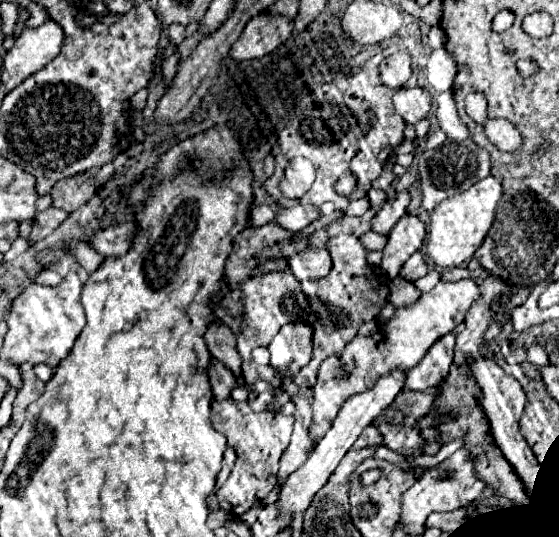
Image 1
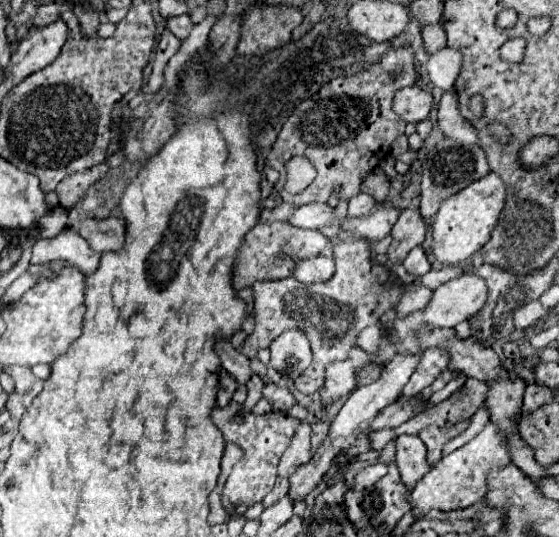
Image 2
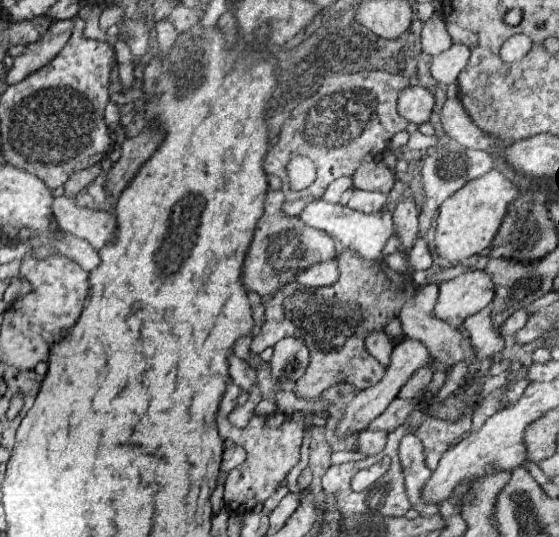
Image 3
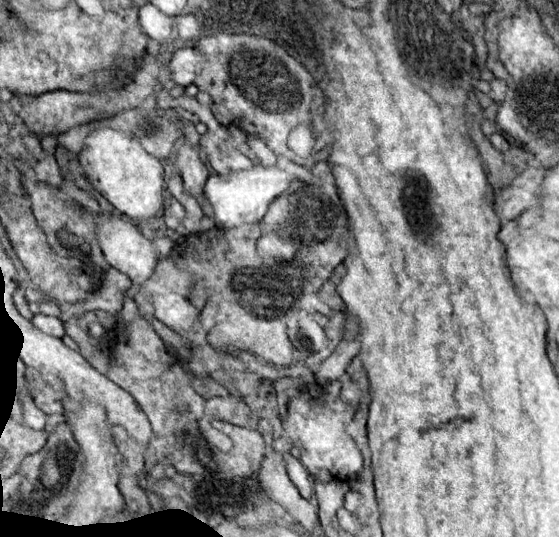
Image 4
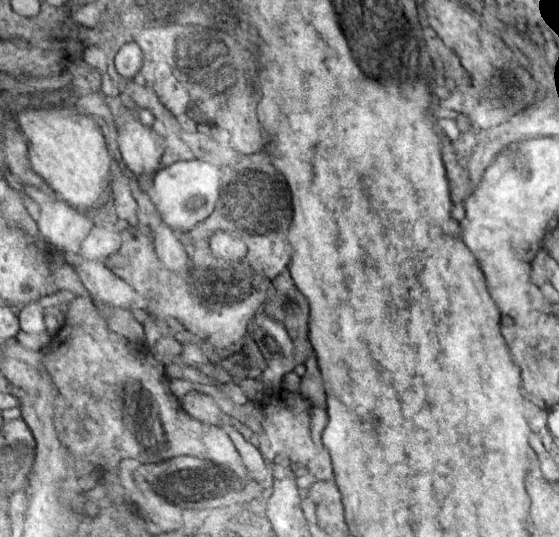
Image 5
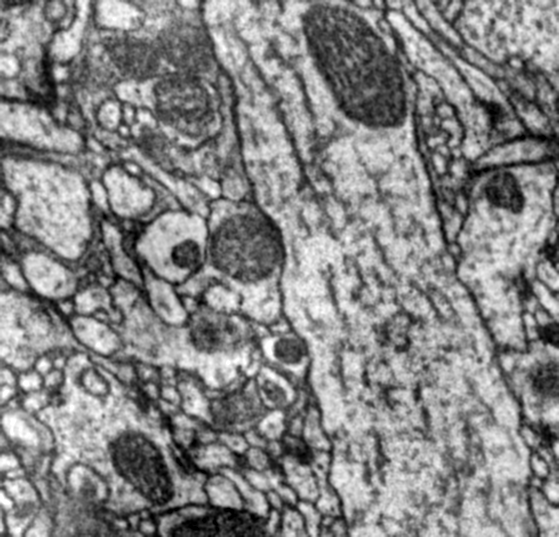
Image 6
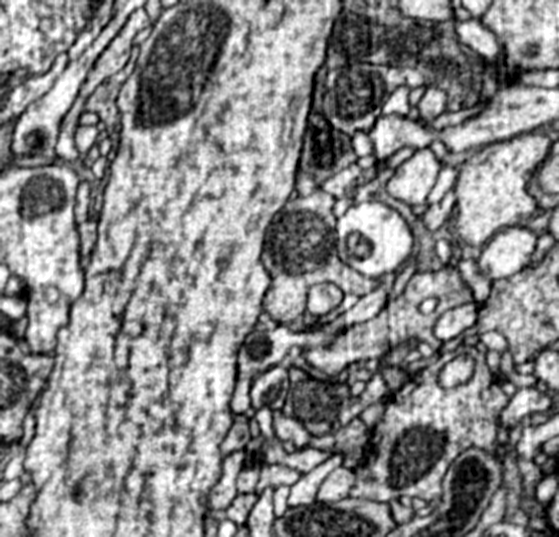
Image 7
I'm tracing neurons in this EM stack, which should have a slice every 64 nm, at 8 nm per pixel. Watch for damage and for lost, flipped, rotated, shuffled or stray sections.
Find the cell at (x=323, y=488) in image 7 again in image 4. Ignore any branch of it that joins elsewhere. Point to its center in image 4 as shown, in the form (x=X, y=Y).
(x=271, y=476)

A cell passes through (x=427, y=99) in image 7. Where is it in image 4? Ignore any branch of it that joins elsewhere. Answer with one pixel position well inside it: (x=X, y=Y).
(x=186, y=63)

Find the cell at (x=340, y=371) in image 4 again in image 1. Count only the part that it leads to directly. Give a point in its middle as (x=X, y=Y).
(x=221, y=341)

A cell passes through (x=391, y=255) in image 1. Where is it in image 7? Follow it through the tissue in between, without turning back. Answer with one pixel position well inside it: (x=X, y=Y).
(x=414, y=179)

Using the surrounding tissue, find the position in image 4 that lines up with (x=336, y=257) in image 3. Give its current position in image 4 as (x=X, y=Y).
(x=262, y=223)

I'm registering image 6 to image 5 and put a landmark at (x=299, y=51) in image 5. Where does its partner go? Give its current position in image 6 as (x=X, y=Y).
(x=281, y=95)

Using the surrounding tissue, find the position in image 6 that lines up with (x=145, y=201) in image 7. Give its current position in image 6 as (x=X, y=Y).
(x=396, y=199)

